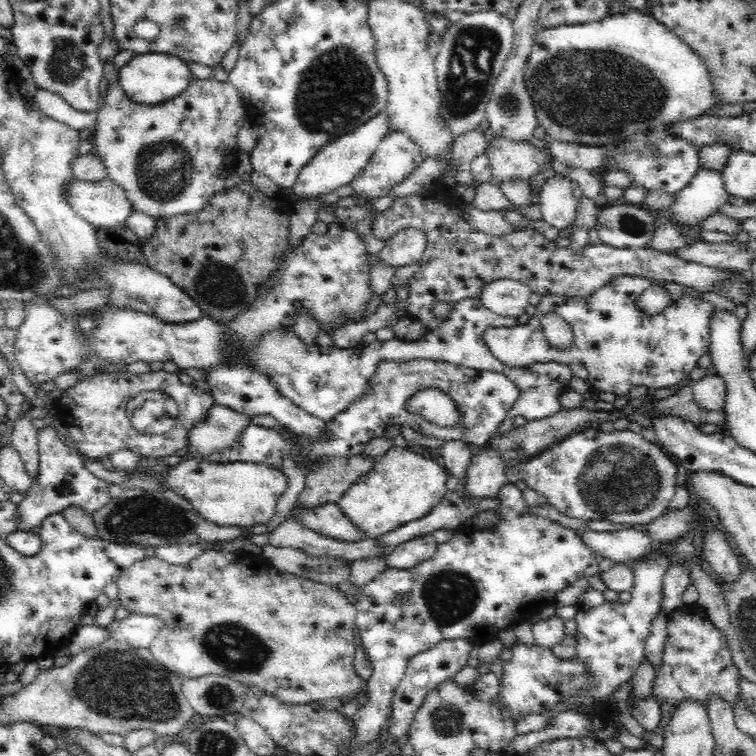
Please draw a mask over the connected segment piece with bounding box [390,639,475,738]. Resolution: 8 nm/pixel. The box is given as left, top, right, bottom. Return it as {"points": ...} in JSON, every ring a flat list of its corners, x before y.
{"points":[[466,639,442,640,436,647,414,656,407,664,391,702,394,711,390,732,394,738,403,736,409,730,415,712,422,706,427,693,436,688,438,684,442,684,442,681,452,679,459,670,466,666,466,661,474,648,475,646]]}

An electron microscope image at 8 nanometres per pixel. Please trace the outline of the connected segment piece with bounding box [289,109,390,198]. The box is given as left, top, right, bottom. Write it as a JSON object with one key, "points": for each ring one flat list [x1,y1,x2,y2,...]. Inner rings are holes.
{"points":[[384,109,378,116,371,117,352,132,329,140,318,150,314,158,301,168,295,183,289,190,294,190,295,194,314,198,320,194,330,194,339,186,349,184,354,177,361,174,372,158,377,144,388,132,390,132,390,120,388,112]]}

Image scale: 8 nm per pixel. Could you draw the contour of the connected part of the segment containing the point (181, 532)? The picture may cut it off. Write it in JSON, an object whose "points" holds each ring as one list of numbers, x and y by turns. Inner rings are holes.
{"points":[[124,487,120,497,112,498,104,507,90,513,90,517,96,527,95,539,117,542,120,545,152,548,158,545,190,545,201,542,200,536,196,534,196,526,201,519,199,514,175,505,160,491]]}

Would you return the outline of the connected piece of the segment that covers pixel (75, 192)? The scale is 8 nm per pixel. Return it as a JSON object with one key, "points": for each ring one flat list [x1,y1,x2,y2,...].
{"points":[[108,177,96,181,72,180,68,184,68,203,94,228,120,230,132,210,125,190]]}

